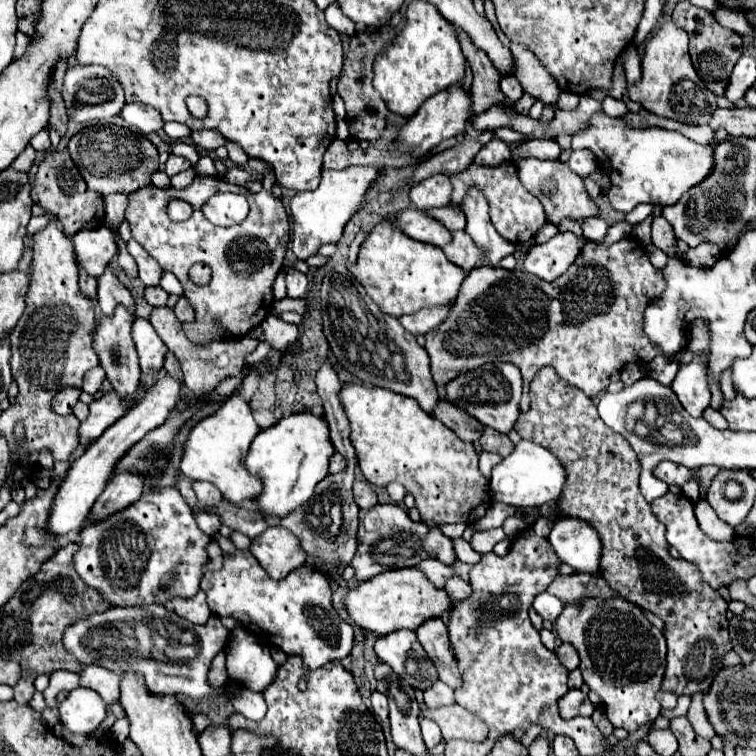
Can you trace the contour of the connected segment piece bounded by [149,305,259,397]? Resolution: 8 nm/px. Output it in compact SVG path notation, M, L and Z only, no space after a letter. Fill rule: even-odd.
M167 305L165 307L153 307L149 321L155 327L157 335L161 337L161 341L167 345L167 349L179 359L183 375L185 375L185 385L197 397L205 397L223 379L238 375L243 363L245 363L245 355L255 351L255 347L259 345L259 341L255 337L241 337L239 341L231 339L231 341L215 341L215 343L207 343L207 345L195 345L185 337L183 329L181 329L181 321L175 317L173 309Z

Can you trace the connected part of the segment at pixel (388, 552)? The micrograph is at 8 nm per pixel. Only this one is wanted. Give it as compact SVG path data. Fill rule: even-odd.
M377 505L375 509L361 509L357 541L359 547L351 567L355 569L359 581L373 579L375 575L385 571L415 567L423 559L437 559L447 565L453 565L457 561L457 555L453 551L453 541L447 535L443 535L439 527L429 527L423 521L413 523L399 505ZM371 511L377 513L377 525L367 525L367 517Z

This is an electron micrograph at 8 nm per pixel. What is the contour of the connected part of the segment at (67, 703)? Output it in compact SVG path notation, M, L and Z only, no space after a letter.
M85 687L73 689L67 699L59 705L61 711L61 723L73 731L87 735L93 729L101 725L101 721L107 717L107 705L101 701L97 693Z

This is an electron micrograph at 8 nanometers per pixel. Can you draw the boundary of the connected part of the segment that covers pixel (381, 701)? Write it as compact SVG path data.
M373 691L371 701L373 701L373 711L375 711L381 719L387 721L387 697L385 697L383 693L379 693L379 691Z

